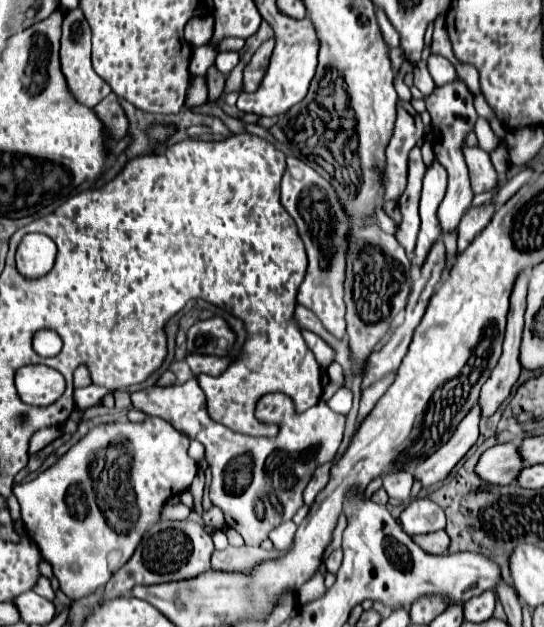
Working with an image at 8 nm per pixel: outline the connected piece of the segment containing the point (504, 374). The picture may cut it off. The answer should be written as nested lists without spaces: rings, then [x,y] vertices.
[[[522,271],[522,275],[518,275],[512,295],[510,295],[510,311],[508,311],[508,327],[506,327],[506,339],[504,339],[504,353],[496,365],[496,369],[492,371],[490,379],[484,383],[482,393],[480,393],[480,403],[482,403],[482,417],[492,417],[496,413],[496,409],[502,405],[502,401],[510,395],[514,383],[520,377],[520,363],[518,363],[518,347],[520,347],[520,339],[522,339],[522,325],[524,325],[524,309],[526,309],[526,285],[528,285],[528,275]]]

